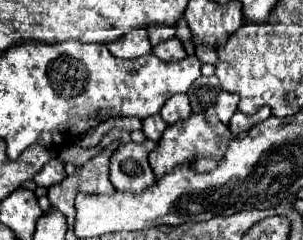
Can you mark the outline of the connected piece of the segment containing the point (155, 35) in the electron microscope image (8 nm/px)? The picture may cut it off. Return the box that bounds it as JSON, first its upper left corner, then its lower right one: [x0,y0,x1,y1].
[147,26,175,44]

